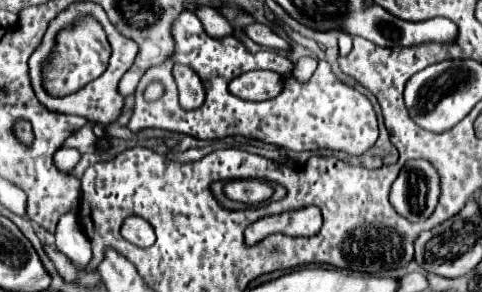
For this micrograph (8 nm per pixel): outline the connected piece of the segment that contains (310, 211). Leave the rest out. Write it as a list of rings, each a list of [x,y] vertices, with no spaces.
[[[315,206],[283,212],[279,216],[265,216],[247,227],[244,240],[248,246],[255,245],[267,236],[282,233],[287,236],[313,236],[321,230],[323,218]]]

